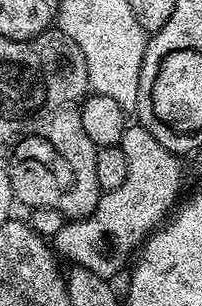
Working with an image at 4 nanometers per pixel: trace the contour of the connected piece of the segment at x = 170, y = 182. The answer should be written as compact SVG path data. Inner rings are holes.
M127 126L120 145L124 149L124 157L128 157L130 172L126 180L117 189L101 192L91 215L69 220L52 240L59 252L67 251L70 255L94 251L92 270L104 280L111 278L110 270L114 263L122 263L126 258L129 260L136 249L145 243L147 235L167 218L168 212L179 202L178 190L182 187L179 156L164 149L164 145L160 145L160 141L156 141L146 127Z

